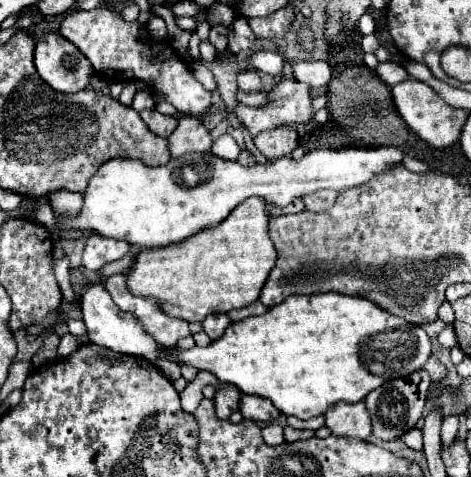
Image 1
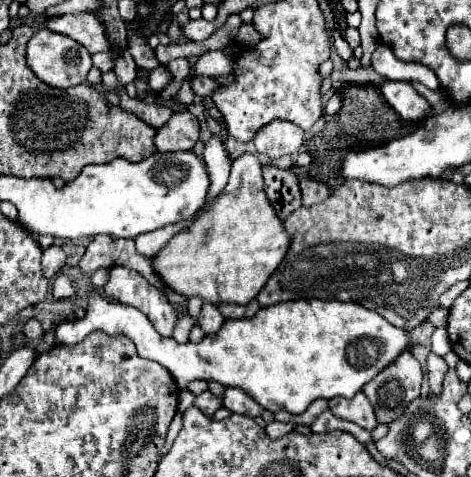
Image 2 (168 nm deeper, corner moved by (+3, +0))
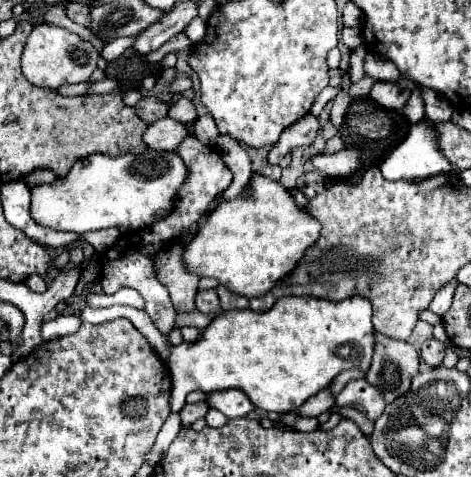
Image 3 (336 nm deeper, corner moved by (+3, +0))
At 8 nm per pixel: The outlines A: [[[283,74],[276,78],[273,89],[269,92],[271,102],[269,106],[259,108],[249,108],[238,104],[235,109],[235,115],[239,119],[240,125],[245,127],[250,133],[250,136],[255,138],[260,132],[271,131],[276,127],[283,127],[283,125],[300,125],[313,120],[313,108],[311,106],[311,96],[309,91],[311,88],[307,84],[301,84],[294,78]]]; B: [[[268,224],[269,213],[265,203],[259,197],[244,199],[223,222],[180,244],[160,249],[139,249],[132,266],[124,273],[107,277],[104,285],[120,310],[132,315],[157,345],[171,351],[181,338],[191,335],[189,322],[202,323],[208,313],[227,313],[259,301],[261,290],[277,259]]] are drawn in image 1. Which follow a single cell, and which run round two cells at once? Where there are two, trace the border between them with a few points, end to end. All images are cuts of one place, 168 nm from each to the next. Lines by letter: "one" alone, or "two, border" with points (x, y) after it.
A: one
B: two, border (123, 273), (124, 283), (131, 293), (140, 297), (151, 297), (161, 311), (188, 322)

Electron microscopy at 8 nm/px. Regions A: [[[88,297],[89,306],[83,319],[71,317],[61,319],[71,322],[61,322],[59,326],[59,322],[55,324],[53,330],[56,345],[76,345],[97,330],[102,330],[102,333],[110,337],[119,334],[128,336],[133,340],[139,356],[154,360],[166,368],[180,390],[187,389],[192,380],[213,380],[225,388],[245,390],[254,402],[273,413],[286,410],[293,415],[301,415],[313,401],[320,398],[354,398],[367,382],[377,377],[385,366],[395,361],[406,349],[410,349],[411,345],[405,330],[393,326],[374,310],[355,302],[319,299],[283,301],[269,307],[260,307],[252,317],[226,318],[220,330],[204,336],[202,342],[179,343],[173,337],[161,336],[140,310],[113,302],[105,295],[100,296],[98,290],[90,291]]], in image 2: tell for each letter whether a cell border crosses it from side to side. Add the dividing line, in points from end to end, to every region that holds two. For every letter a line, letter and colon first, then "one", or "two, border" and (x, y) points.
A: one

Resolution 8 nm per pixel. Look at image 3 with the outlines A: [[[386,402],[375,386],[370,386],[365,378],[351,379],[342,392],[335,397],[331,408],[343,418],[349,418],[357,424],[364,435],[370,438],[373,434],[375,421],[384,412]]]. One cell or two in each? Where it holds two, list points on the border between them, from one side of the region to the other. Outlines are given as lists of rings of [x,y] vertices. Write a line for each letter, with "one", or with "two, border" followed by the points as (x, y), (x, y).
A: two, border (334, 405), (337, 407), (354, 407), (374, 422)

